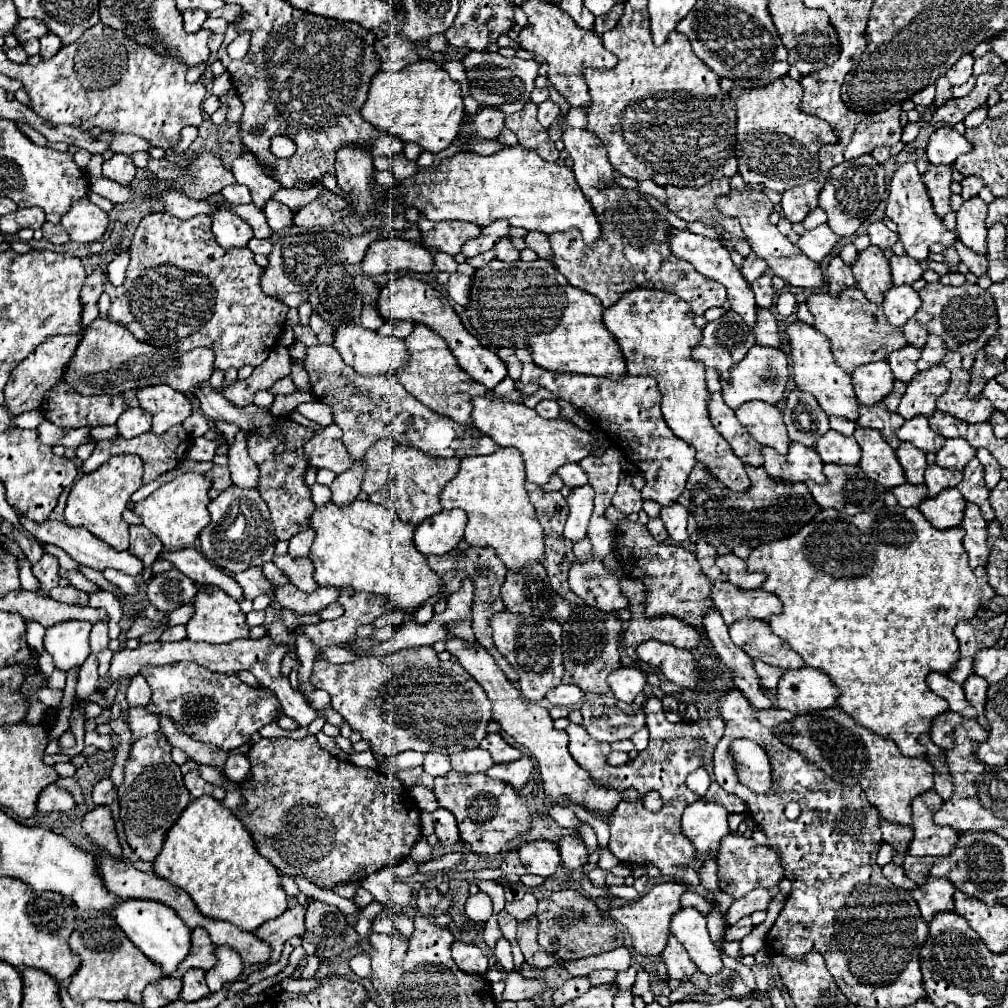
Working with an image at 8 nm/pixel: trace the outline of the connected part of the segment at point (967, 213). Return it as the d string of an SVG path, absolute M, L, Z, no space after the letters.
M980 197L964 201L962 207L956 211L956 231L960 235L960 241L980 255L986 253L984 219L986 219L986 203Z

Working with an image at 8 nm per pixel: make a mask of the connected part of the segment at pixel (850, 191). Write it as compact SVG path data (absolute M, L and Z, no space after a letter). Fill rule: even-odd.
M862 155L860 159L852 159L848 163L840 163L830 169L824 189L818 195L818 205L828 211L828 227L836 235L854 235L862 221L866 221L886 193L886 173L880 163L872 159L872 155Z

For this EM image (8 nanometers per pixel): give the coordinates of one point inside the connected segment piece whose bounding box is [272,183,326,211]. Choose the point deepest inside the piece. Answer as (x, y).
(293, 198)

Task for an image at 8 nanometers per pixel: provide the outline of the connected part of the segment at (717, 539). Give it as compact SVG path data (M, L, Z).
M700 461L694 465L678 499L678 503L688 511L688 535L692 543L706 539L714 547L722 543L728 547L758 547L796 533L804 523L814 519L816 511L820 511L804 483L784 483L780 479L772 479L762 467L746 465L746 471L750 477L750 487L746 493L736 495L736 491L722 487L714 475L708 475L708 469L702 467Z

